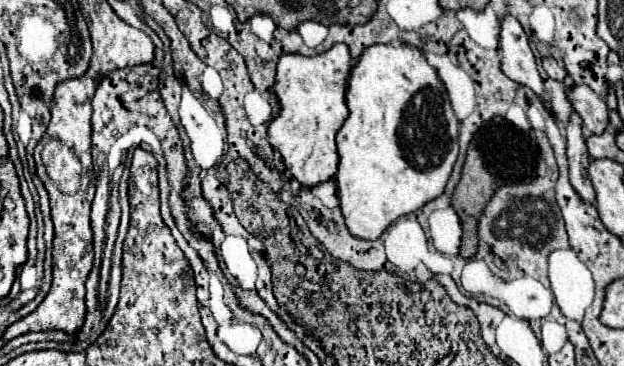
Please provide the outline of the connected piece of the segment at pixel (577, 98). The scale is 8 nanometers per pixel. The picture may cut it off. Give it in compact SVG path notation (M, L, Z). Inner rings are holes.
M575 84L573 88L567 88L567 98L571 102L571 108L581 116L583 126L589 132L601 134L607 128L607 104L589 86Z

